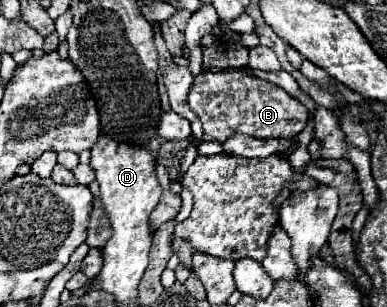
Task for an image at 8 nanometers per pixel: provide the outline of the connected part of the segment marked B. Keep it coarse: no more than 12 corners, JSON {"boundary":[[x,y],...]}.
{"boundary":[[243,69],[199,73],[203,141],[299,135],[307,107]]}

